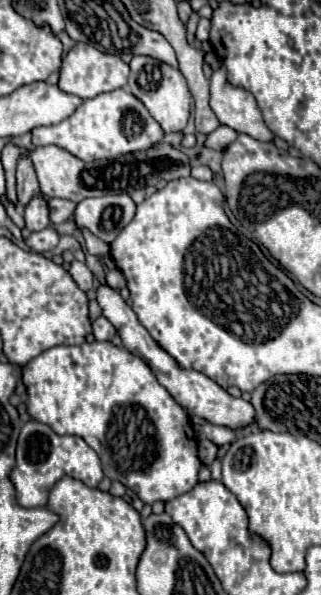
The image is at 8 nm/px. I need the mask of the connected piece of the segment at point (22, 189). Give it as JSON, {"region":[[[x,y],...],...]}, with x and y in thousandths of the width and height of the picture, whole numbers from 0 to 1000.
{"region":[[[72,261],[53,274],[53,348],[78,351],[90,338],[121,328],[121,308],[97,271]]]}

